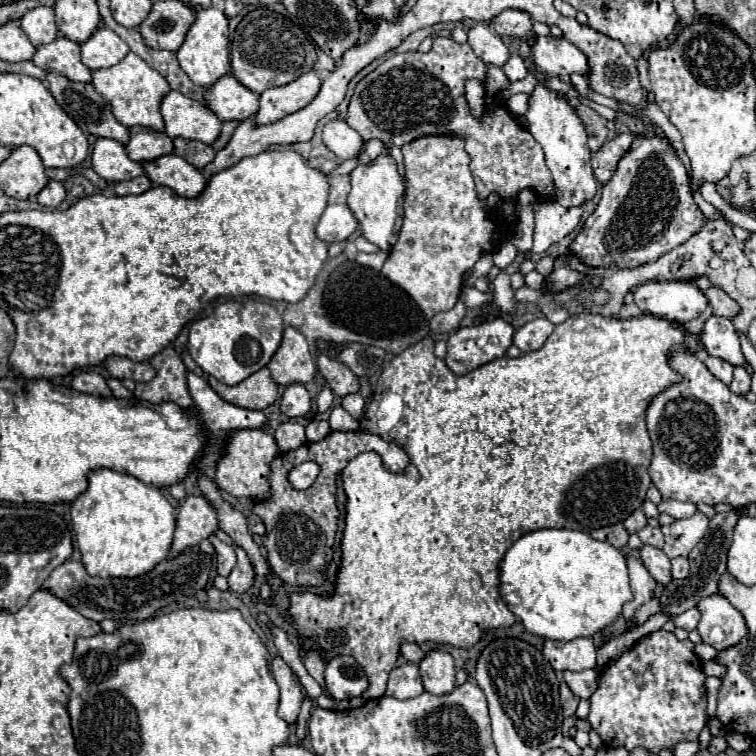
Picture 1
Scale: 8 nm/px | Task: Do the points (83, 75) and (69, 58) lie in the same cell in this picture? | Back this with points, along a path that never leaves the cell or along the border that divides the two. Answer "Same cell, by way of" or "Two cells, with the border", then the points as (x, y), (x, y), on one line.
Same cell, by way of (73, 73)

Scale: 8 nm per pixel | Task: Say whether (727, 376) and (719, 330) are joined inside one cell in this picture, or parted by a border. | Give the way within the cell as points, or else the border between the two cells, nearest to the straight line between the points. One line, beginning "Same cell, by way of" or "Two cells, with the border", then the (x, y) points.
Two cells, with the border (710, 355), (721, 360), (725, 360), (726, 363), (729, 363), (731, 364), (731, 366), (734, 367)

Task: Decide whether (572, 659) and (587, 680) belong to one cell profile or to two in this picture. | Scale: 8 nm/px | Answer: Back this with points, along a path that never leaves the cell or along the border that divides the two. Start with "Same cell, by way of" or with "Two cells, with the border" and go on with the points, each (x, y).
Two cells, with the border (560, 675), (567, 670), (573, 672), (582, 672), (583, 670), (595, 669)

